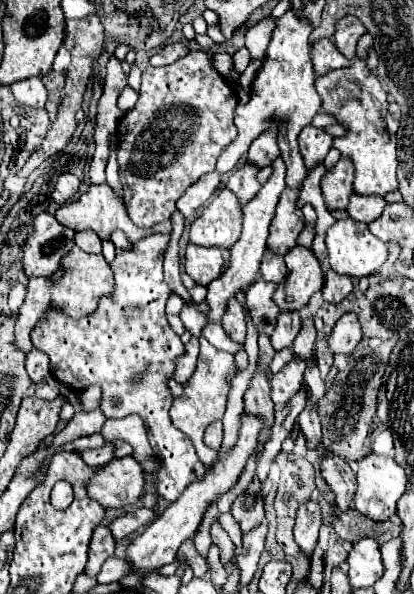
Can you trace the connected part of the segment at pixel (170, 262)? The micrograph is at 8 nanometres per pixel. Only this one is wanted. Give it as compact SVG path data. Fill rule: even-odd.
M173 228L171 232L171 240L167 244L165 250L165 262L163 262L163 274L165 274L165 282L169 284L171 292L181 296L185 302L193 302L187 288L181 282L181 272L179 272L179 236L181 236L181 228Z

